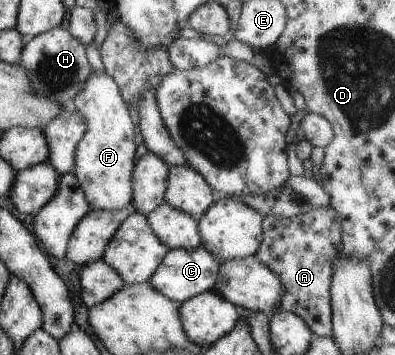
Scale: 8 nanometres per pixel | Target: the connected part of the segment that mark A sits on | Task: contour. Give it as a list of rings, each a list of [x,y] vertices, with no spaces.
[[[328,204],[289,218],[265,215],[262,227],[263,238],[253,256],[278,275],[282,282],[278,309],[300,316],[314,335],[333,339],[331,283],[333,263],[342,245],[338,212]]]

